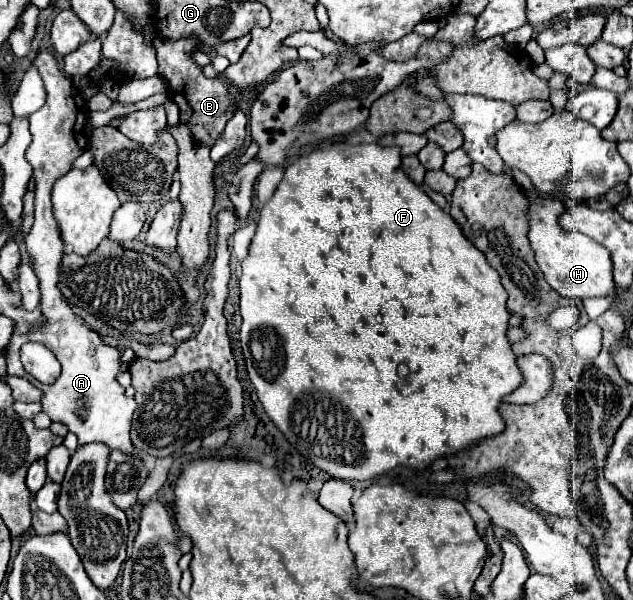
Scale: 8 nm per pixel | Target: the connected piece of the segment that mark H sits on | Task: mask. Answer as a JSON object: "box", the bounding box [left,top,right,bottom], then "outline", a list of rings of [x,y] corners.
{"box":[527,195,617,299],"outline":[[[527,195],[529,199],[529,241],[531,241],[531,249],[535,253],[535,263],[539,265],[545,281],[563,297],[579,297],[579,299],[585,299],[585,297],[611,297],[615,299],[617,297],[617,291],[615,291],[615,281],[613,281],[613,265],[611,265],[611,253],[607,253],[607,249],[603,249],[603,245],[599,245],[597,241],[593,241],[591,237],[583,235],[583,233],[567,233],[559,227],[557,219],[559,215],[565,211],[565,205],[559,201],[559,199],[549,199],[549,197],[537,197],[533,199],[531,195]]]}

